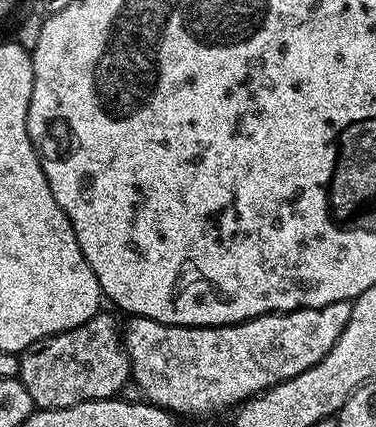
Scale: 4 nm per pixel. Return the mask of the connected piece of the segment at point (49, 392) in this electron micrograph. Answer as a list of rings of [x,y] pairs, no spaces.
[[[99,311],[88,323],[40,339],[20,355],[18,380],[27,388],[38,409],[63,409],[85,401],[117,398],[131,380],[120,321],[113,312]]]

